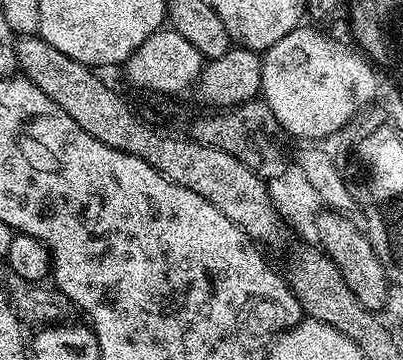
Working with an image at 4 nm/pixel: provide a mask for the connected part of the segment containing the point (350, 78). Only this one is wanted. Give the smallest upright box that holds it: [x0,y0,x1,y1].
[261,28,378,142]

